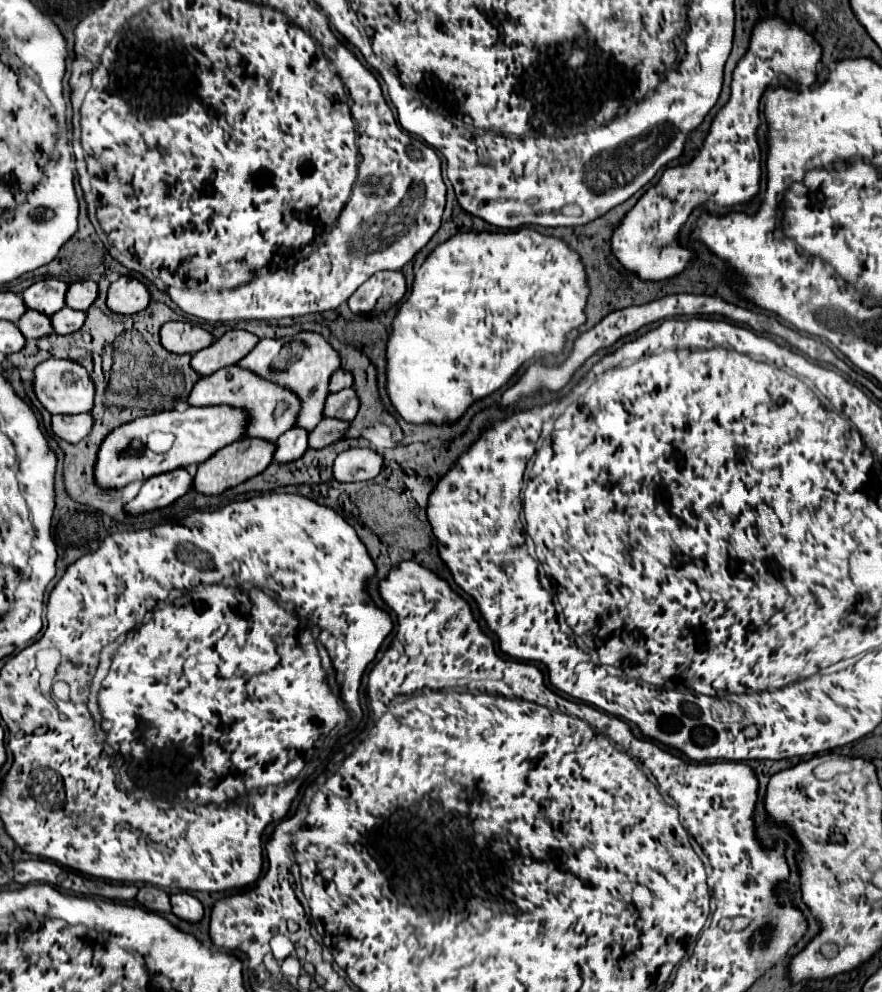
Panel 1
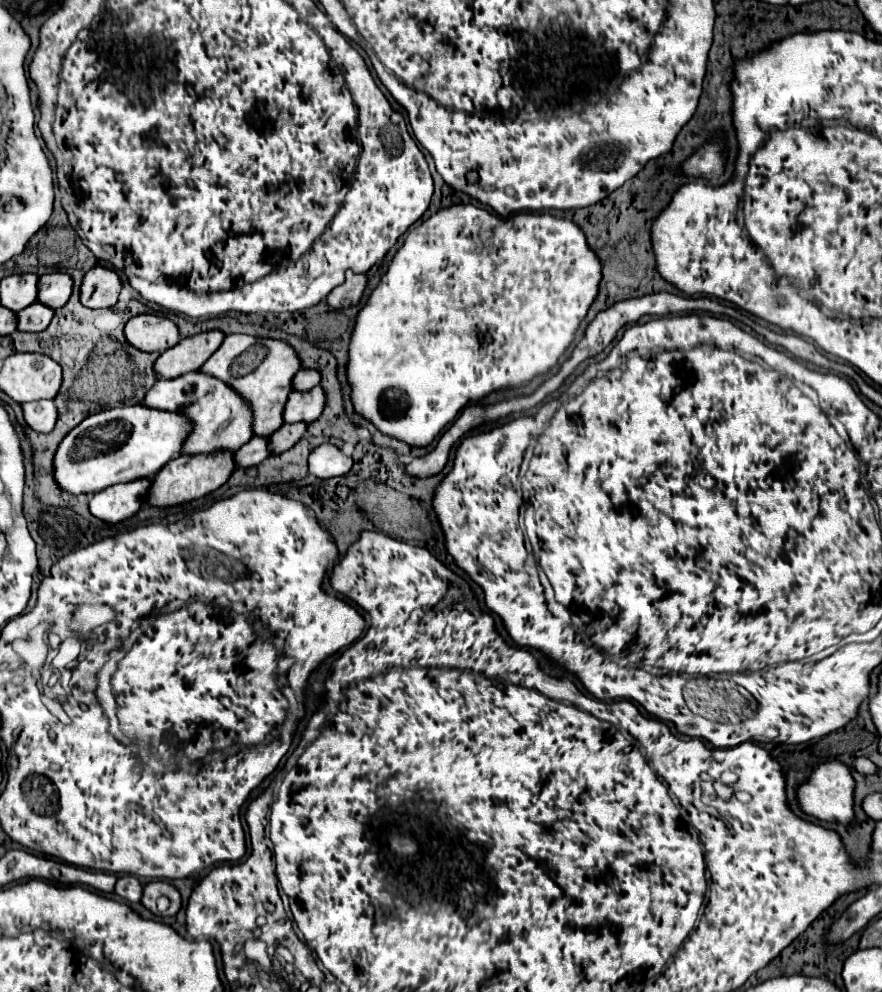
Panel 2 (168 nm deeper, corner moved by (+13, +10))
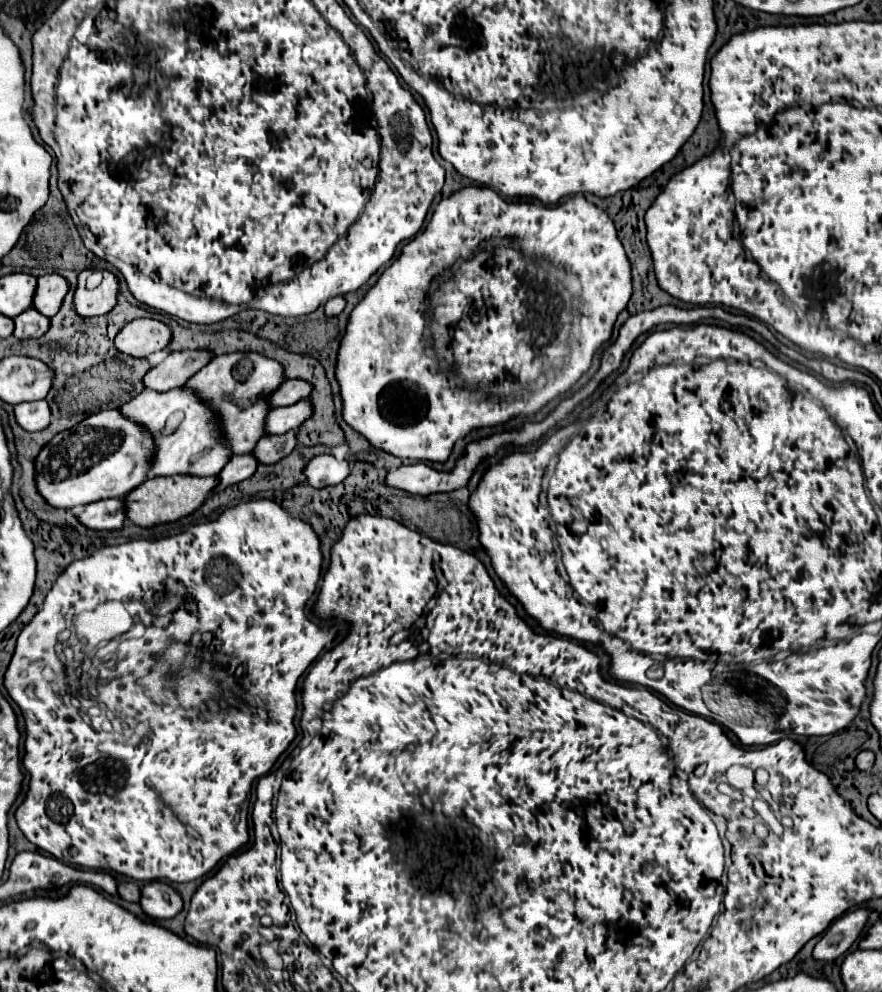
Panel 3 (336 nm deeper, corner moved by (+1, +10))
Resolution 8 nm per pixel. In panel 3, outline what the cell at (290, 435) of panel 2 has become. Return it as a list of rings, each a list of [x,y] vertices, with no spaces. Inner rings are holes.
[[[286,432],[286,434],[276,434],[276,436],[262,436],[258,444],[254,446],[252,454],[258,460],[258,464],[276,464],[276,460],[282,460],[292,452],[296,446],[296,432]]]

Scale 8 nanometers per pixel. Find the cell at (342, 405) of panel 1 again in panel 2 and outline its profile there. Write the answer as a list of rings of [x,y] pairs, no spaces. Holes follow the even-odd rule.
[[[316,386],[306,392],[292,392],[288,398],[288,408],[284,410],[284,422],[314,422],[326,408],[326,392],[322,386]]]

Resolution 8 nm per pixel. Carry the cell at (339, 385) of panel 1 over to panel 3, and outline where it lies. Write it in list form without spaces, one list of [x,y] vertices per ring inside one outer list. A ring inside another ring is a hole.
[[[284,380],[278,388],[280,388],[280,390],[272,392],[272,396],[270,396],[272,408],[294,404],[294,402],[298,402],[298,400],[308,398],[308,392],[312,392],[310,384],[304,384],[302,380],[288,380],[288,382]]]

